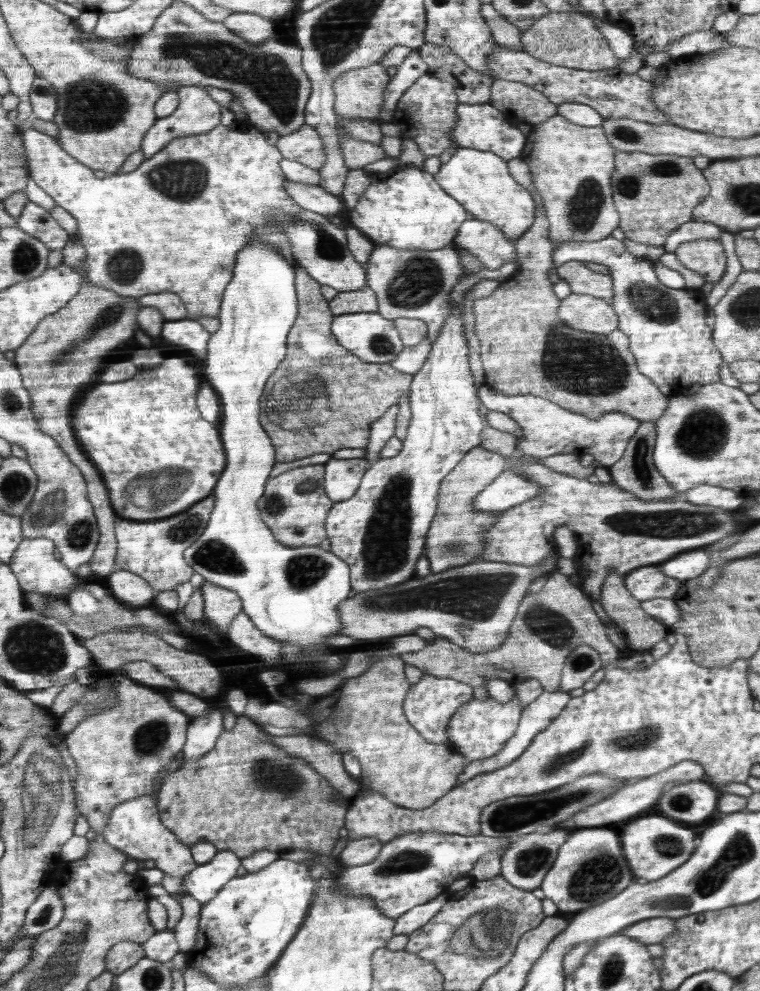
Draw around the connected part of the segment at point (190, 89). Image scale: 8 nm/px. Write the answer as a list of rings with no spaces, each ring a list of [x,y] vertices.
[[[194,84],[182,86],[177,90],[177,95],[179,96],[178,108],[166,118],[157,118],[152,128],[146,132],[141,146],[144,160],[152,158],[152,155],[162,150],[174,138],[210,132],[210,130],[220,125],[222,108],[220,108],[218,102],[214,102],[214,99],[210,98],[210,94],[204,88]]]

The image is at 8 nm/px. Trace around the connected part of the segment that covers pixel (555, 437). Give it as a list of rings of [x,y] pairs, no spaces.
[[[482,388],[479,390],[478,396],[488,410],[507,414],[514,422],[518,422],[518,426],[522,428],[524,434],[517,438],[518,452],[521,451],[522,454],[528,454],[538,459],[554,456],[554,454],[576,454],[577,457],[592,454],[602,467],[608,468],[622,458],[628,441],[638,430],[640,422],[622,412],[604,413],[600,418],[586,418],[584,414],[576,414],[546,398],[532,394],[508,395],[502,394],[500,390]]]

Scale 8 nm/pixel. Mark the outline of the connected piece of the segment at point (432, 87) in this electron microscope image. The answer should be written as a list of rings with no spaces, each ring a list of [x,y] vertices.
[[[426,74],[420,76],[398,100],[394,109],[392,124],[396,124],[400,128],[400,139],[410,138],[416,142],[416,146],[420,146],[420,152],[424,154],[424,160],[428,158],[438,158],[440,154],[448,152],[454,154],[460,147],[454,139],[452,139],[452,130],[459,122],[456,106],[459,100],[456,96],[454,86],[445,80],[436,78],[434,75]]]

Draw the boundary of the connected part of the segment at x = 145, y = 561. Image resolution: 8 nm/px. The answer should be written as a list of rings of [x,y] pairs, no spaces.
[[[214,494],[192,505],[186,512],[182,511],[172,518],[158,522],[132,522],[118,520],[117,536],[117,566],[144,578],[156,592],[176,590],[177,585],[188,582],[194,571],[184,561],[184,552],[190,548],[204,532],[210,513],[214,508]]]

